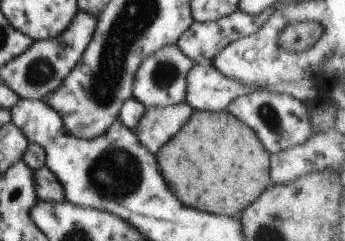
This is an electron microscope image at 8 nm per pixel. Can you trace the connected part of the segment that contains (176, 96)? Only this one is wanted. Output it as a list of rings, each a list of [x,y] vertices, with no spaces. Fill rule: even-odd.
[[[177,44],[162,47],[158,51],[151,53],[144,61],[134,75],[132,83],[132,95],[136,101],[140,101],[145,108],[166,107],[173,105],[186,104],[186,95],[188,95],[188,73],[195,66],[194,61],[188,55],[180,53]]]

